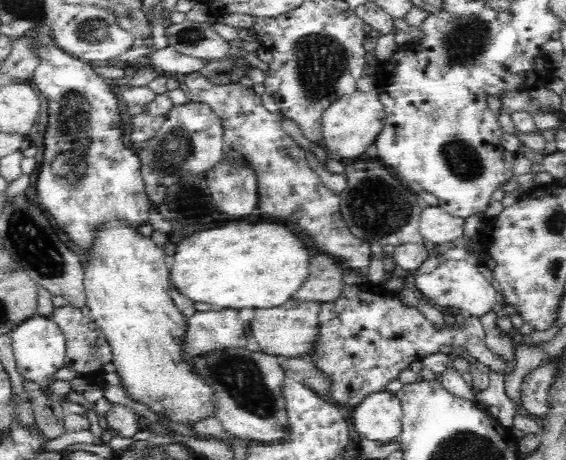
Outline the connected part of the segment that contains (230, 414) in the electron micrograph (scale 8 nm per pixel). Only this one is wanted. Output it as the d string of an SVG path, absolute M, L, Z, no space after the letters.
M244 347L226 348L196 355L189 361L189 366L211 388L211 413L222 423L224 430L238 438L259 440L264 444L286 440L288 415L282 395L286 373L276 361L276 356L250 352Z

